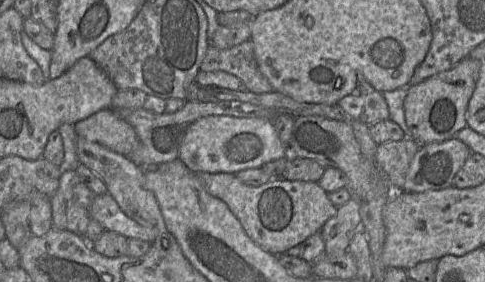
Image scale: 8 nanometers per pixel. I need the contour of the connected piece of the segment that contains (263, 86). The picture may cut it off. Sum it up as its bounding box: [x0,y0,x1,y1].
[200,40,273,94]

